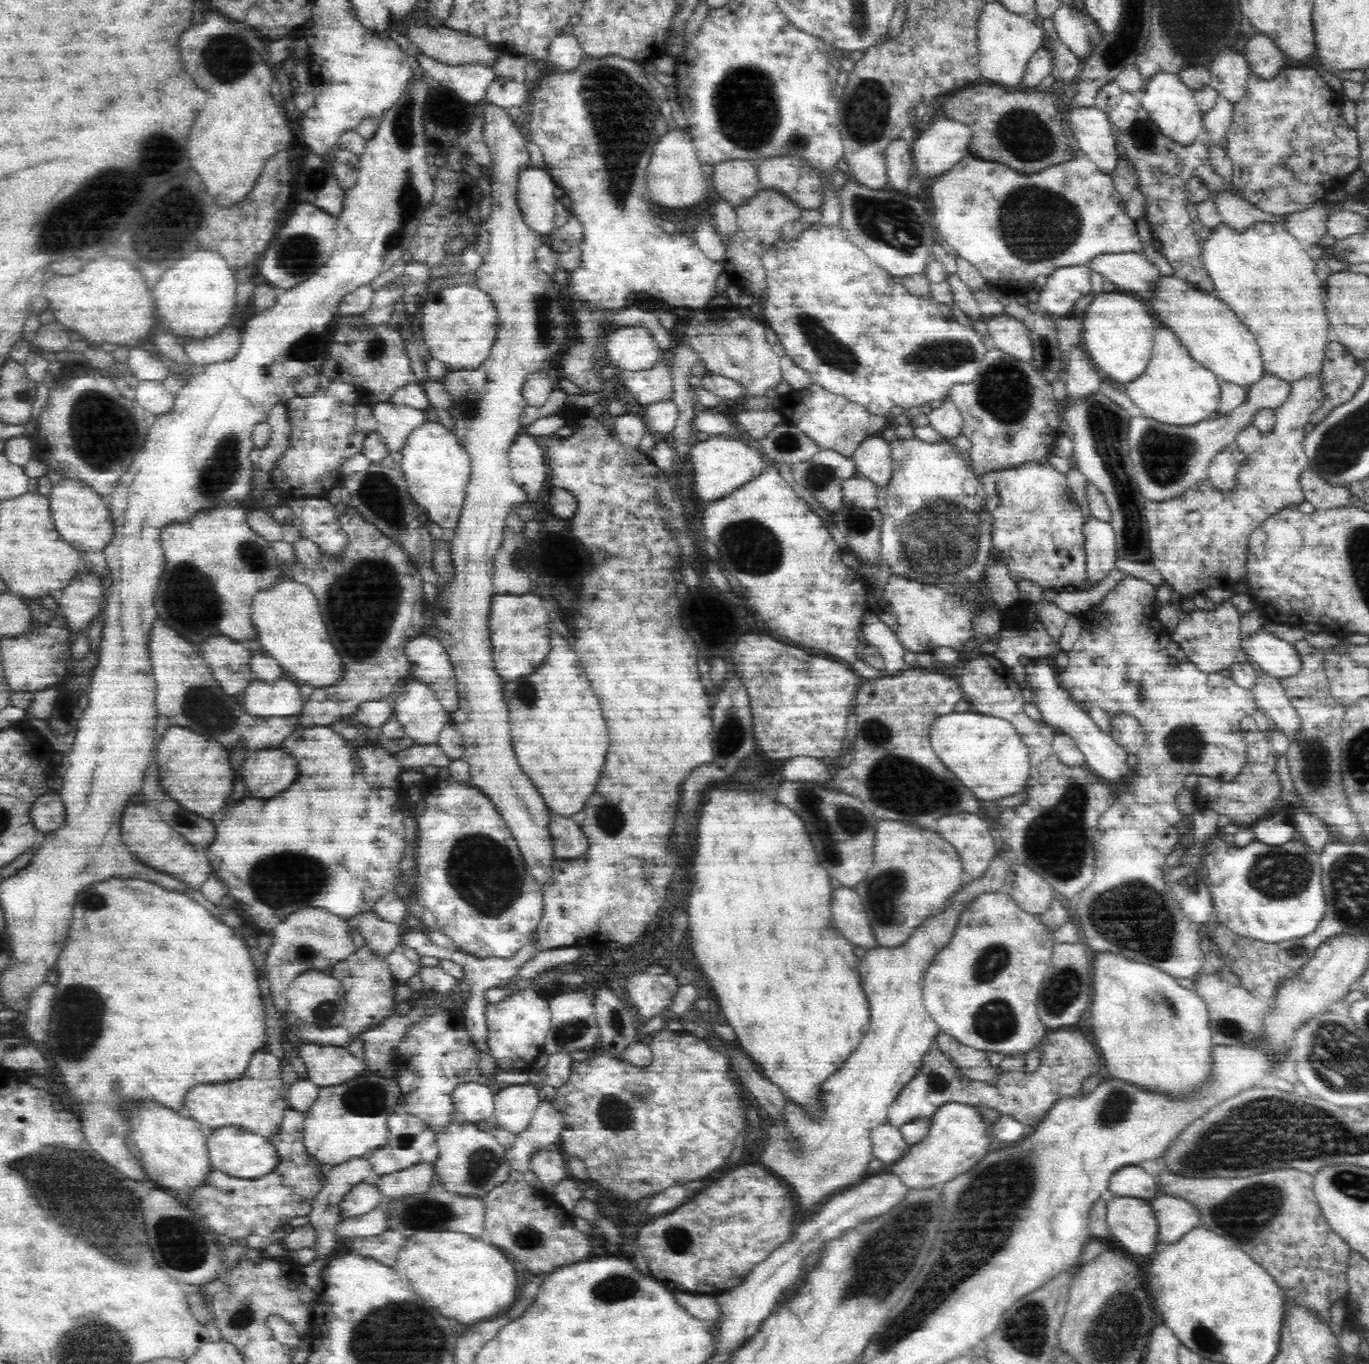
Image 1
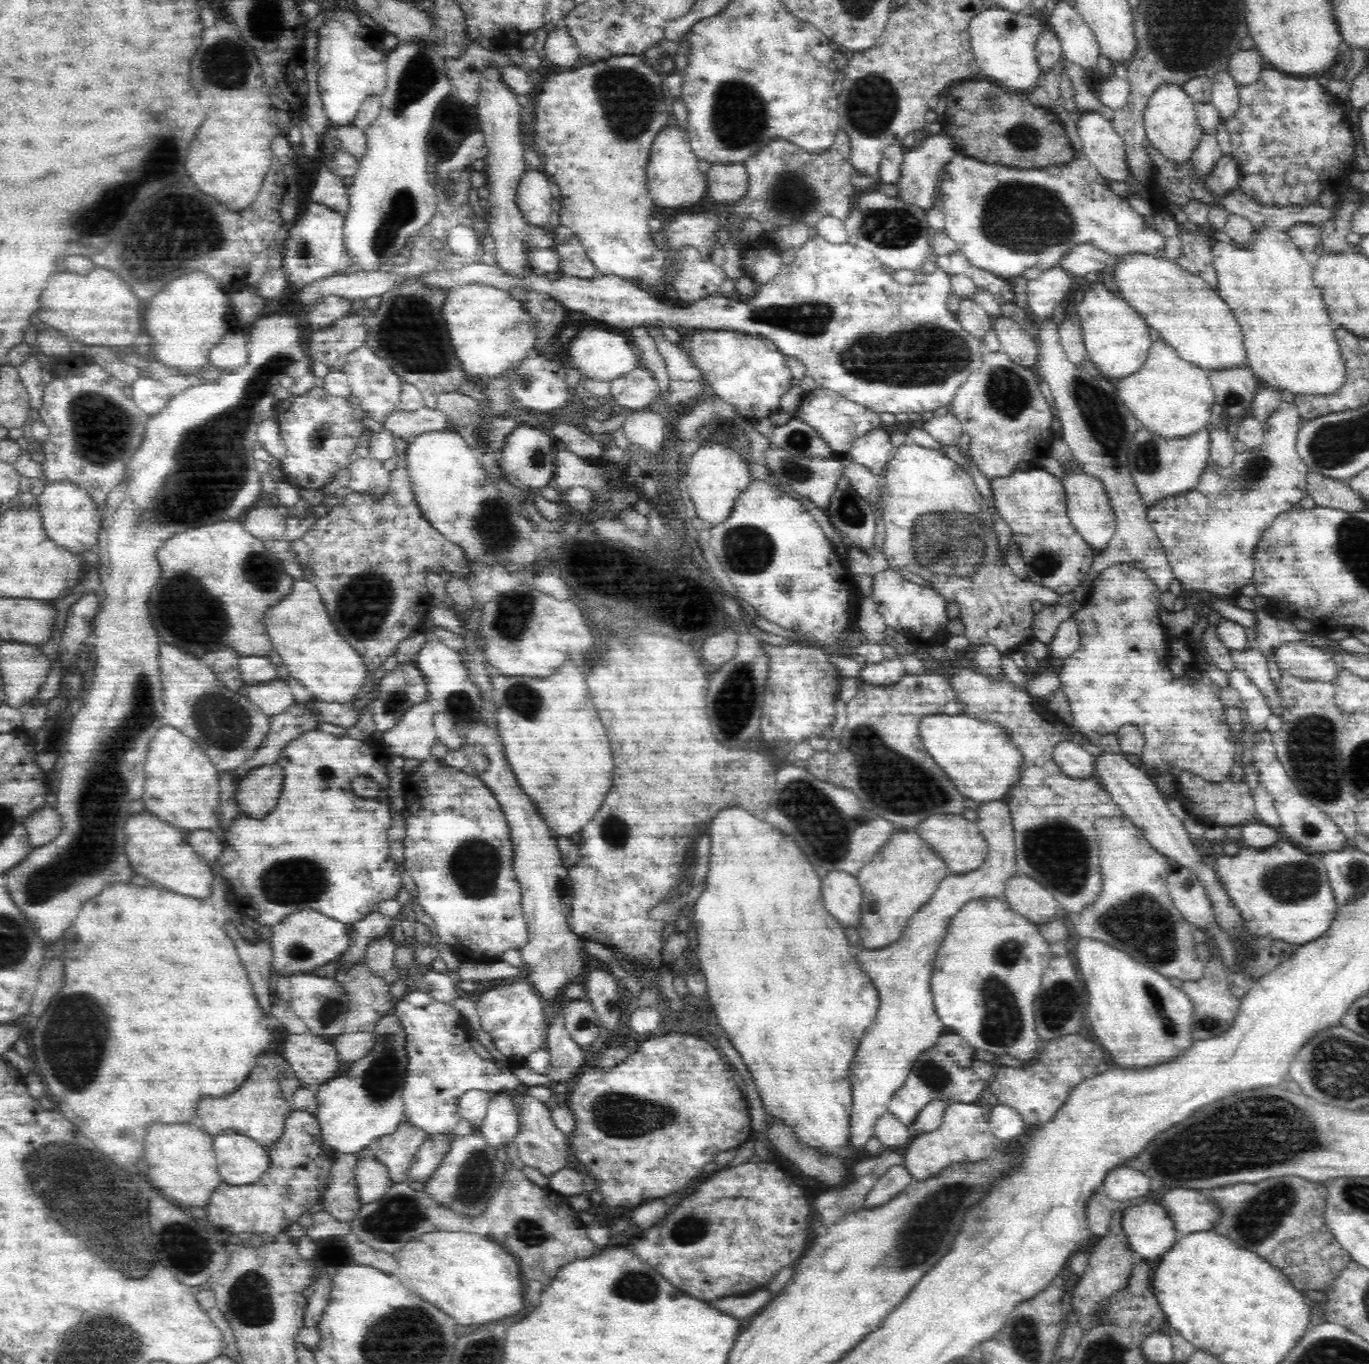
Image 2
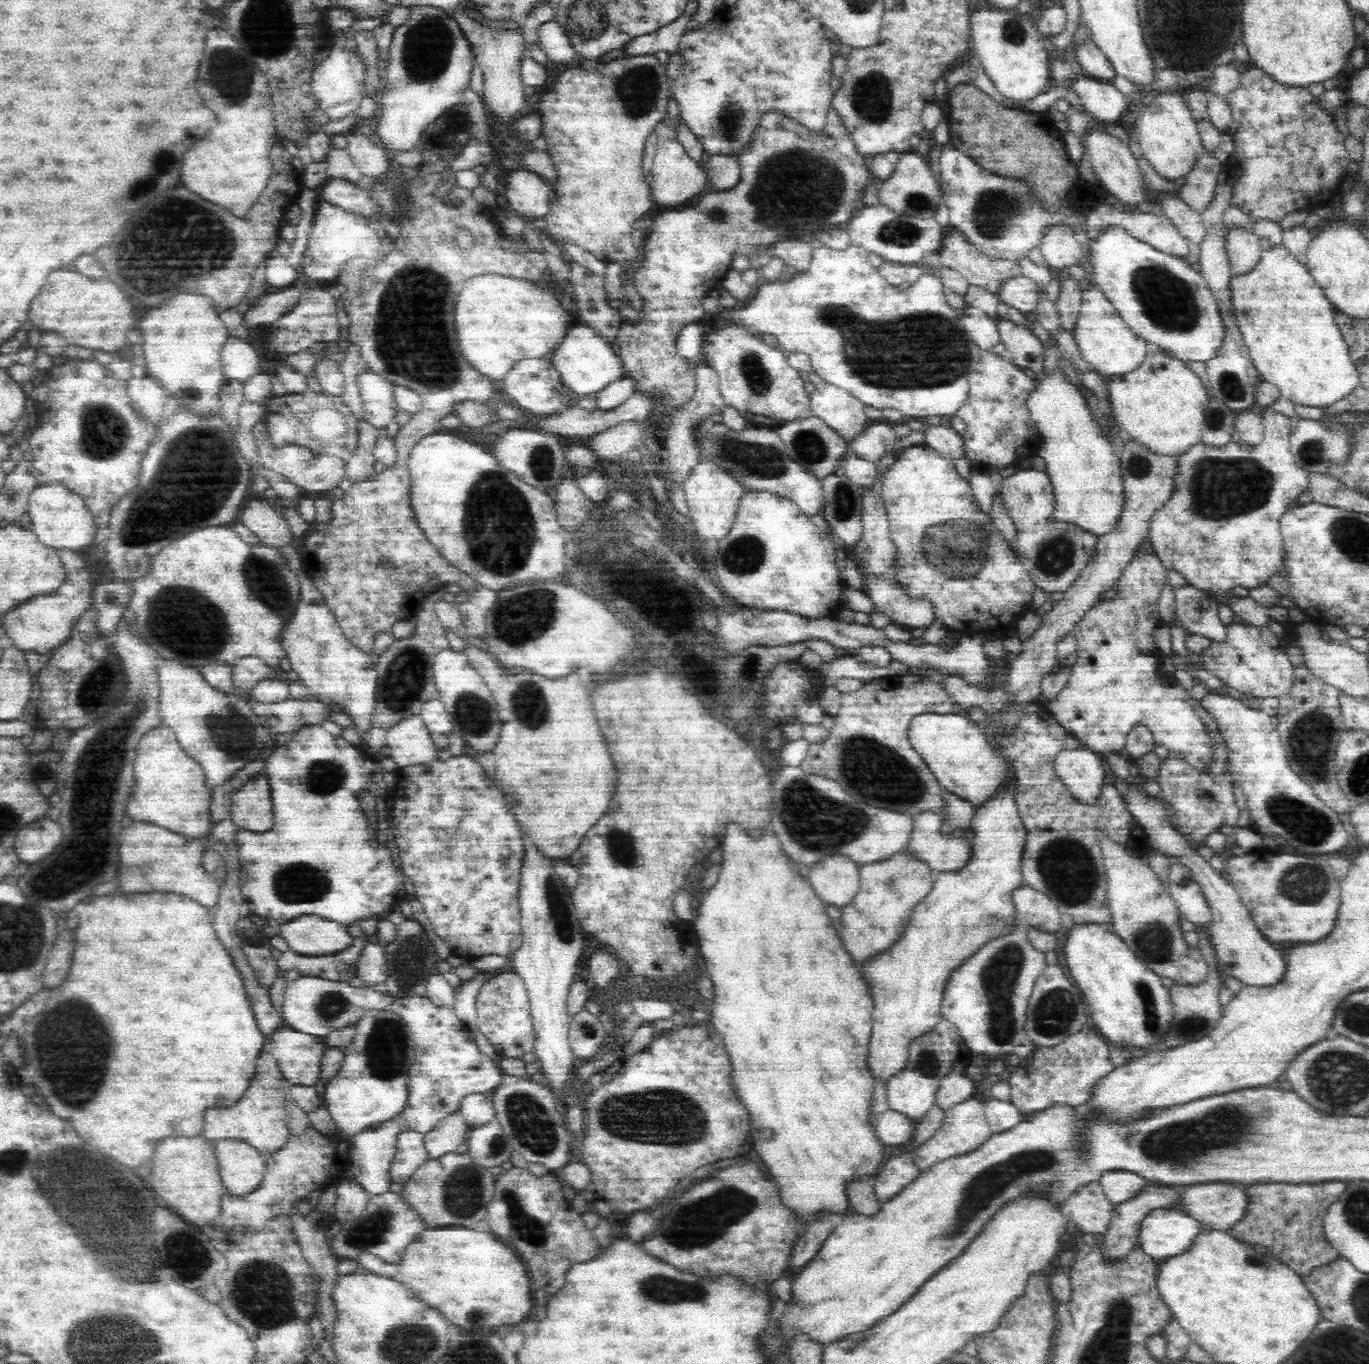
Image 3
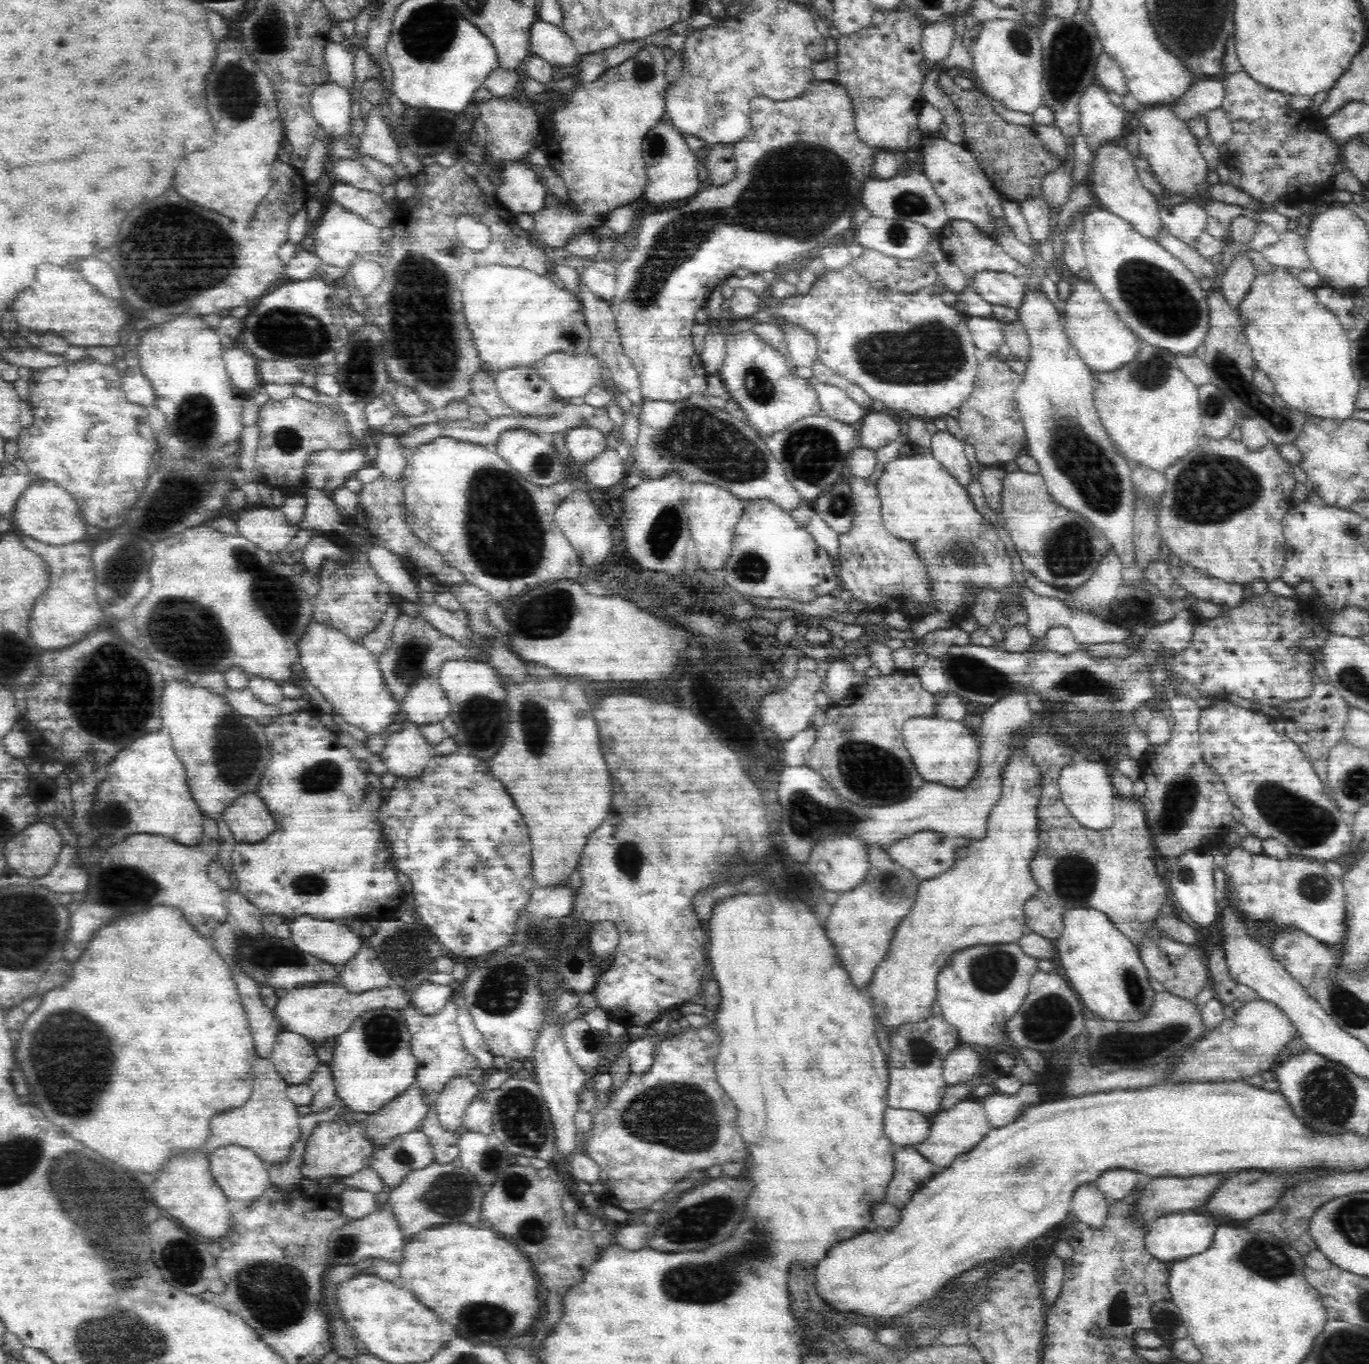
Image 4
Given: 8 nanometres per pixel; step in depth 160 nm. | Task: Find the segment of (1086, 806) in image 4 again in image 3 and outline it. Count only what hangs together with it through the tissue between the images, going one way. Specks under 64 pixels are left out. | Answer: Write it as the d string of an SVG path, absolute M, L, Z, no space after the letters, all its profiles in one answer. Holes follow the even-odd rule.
M1089 748L1058 750L1053 765L1065 785L1083 800L1094 798L1107 779L1103 759Z

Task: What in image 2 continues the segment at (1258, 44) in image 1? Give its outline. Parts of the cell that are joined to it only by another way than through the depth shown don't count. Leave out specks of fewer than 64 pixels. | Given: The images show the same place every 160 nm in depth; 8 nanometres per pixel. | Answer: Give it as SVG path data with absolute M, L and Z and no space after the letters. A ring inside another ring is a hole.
M1254 45L1248 50L1242 48L1231 56L1229 62L1229 71L1236 77L1240 83L1250 84L1260 80L1262 73L1268 68L1268 60L1262 51Z

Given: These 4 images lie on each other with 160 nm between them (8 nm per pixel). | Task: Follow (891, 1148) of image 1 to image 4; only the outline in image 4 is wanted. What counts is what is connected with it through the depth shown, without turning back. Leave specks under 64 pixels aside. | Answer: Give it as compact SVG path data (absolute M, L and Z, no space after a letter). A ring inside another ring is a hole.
M886 1107L882 1132L894 1148L906 1148L922 1142L928 1134L930 1117L916 1111Z

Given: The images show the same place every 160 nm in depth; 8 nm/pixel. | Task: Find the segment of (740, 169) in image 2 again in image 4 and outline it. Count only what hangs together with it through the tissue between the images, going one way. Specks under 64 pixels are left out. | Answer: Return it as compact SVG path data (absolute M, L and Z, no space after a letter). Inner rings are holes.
M733 145L710 147L708 155L703 158L703 164L712 187L724 186L728 182L732 182L737 175L737 162L735 161Z

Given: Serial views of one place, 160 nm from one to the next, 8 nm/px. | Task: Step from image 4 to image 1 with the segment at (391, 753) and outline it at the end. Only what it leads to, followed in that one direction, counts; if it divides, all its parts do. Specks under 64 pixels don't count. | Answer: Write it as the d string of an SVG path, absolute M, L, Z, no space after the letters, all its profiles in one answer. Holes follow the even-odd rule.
M410 676L399 677L385 698L392 704L394 716L404 726L406 735L419 743L437 743L438 738L446 728L452 724L450 711L446 710L438 696L426 684Z

